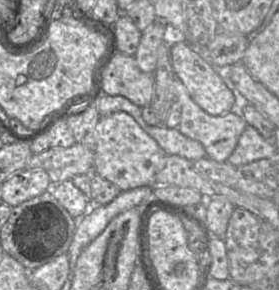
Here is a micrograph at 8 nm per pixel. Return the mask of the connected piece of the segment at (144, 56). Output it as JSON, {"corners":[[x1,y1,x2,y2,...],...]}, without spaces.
{"corners":[[156,20,148,31,142,32,138,48,133,55,138,67,143,72,153,73,161,45,172,45,180,41,185,41,182,33,165,22]]}

